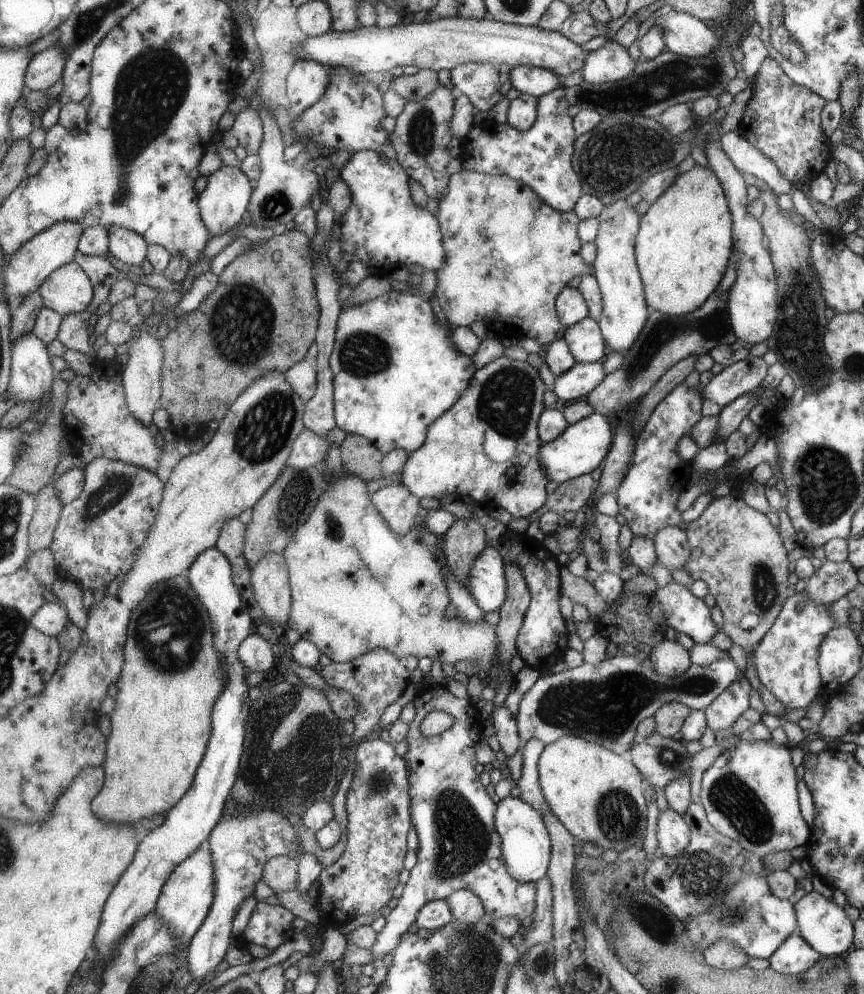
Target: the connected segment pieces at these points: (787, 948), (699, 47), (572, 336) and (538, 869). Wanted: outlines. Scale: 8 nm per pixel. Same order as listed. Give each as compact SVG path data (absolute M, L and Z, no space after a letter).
M795 932L771 954L768 966L781 975L794 975L806 972L819 959L819 953L814 947Z
M671 10L654 19L667 50L676 55L707 57L719 47L719 38L694 16Z
M589 316L565 328L562 338L566 341L576 362L590 363L593 360L602 360L605 344L599 329L597 322Z
M517 797L499 801L494 814L494 826L502 839L503 864L518 883L537 882L545 876L551 856L551 838L542 816L527 802Z

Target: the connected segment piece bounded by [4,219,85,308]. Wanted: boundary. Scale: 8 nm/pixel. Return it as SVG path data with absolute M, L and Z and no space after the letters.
M73 219L56 222L41 234L26 242L15 256L8 257L6 268L4 269L4 295L7 302L15 308L15 299L19 299L22 302L28 294L39 289L42 282L55 269L73 261L79 253L78 246L84 232L84 226Z

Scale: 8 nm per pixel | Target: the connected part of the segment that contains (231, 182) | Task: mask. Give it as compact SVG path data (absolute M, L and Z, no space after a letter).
M222 164L207 180L205 190L200 194L202 217L213 236L225 234L243 220L250 210L250 200L254 193L254 182L237 167Z

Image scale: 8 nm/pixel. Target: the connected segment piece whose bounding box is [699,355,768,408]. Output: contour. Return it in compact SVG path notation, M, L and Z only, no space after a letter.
M752 355L724 367L718 374L712 376L709 383L704 386L703 392L699 392L702 402L710 400L720 408L724 407L734 398L760 386L767 367L761 357Z

